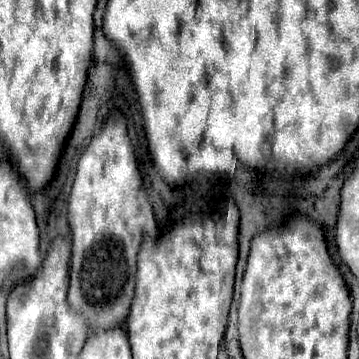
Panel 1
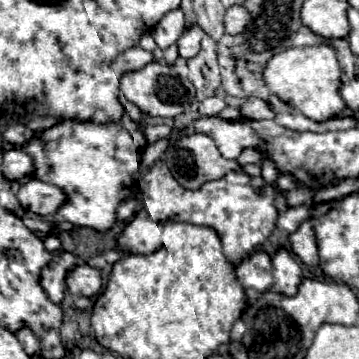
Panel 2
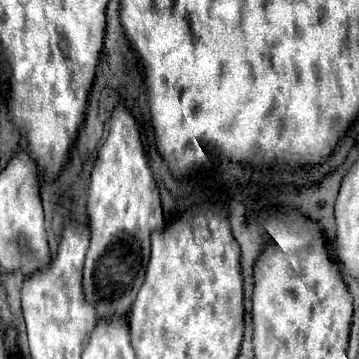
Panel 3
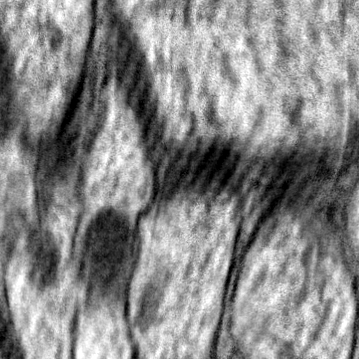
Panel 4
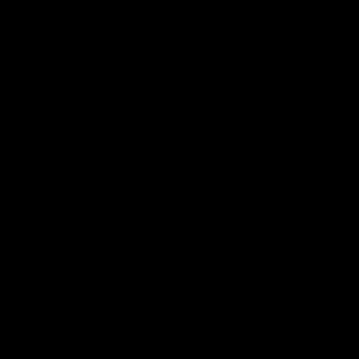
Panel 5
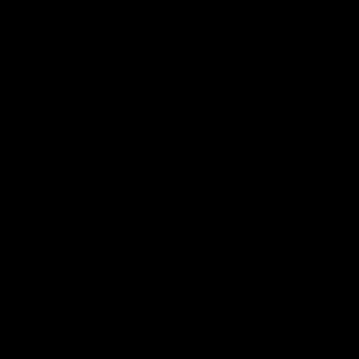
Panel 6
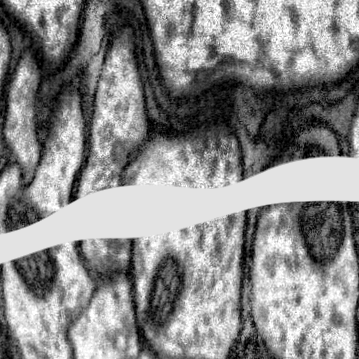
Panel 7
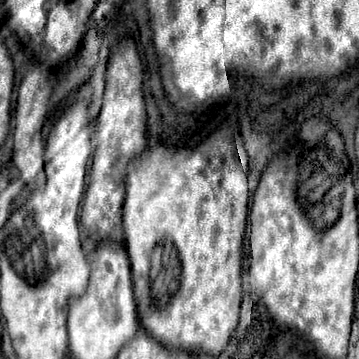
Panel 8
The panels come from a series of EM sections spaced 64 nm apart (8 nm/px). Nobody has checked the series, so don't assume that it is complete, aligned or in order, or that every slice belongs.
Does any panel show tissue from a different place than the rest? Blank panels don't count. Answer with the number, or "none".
2

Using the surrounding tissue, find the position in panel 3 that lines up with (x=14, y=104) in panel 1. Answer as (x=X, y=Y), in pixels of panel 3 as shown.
(x=24, y=99)

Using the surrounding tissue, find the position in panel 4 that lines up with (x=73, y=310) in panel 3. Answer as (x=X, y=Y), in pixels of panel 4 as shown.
(x=62, y=295)

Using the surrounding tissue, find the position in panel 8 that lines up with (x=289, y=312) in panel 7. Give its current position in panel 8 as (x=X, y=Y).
(x=286, y=283)

